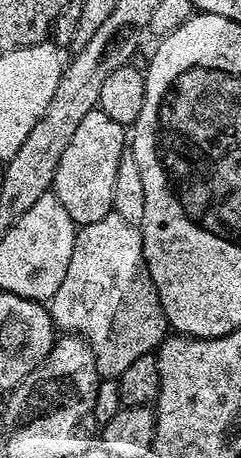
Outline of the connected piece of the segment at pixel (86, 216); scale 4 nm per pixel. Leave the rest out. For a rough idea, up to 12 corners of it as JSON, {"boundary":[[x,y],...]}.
{"boundary":[[80,121],[51,192],[78,227],[113,210],[126,127]]}

